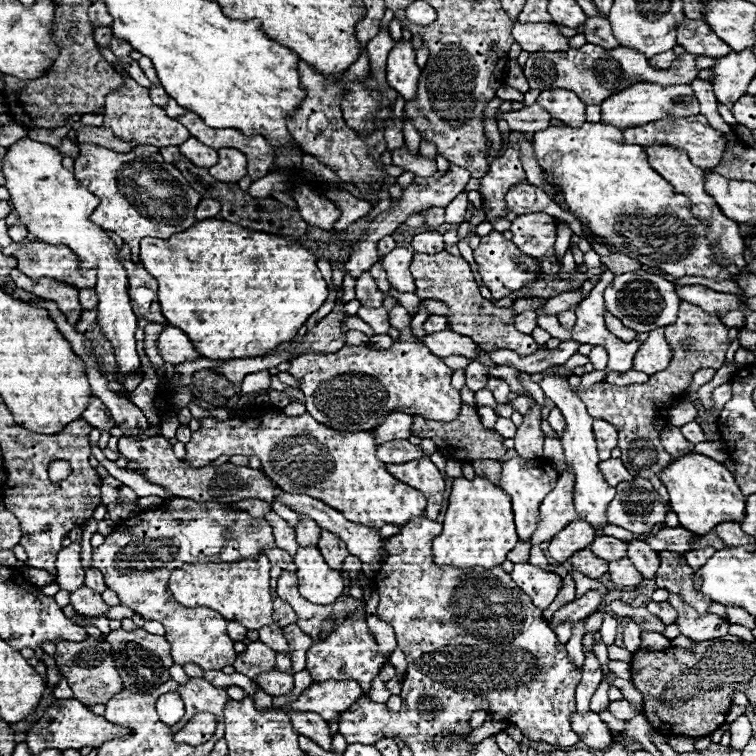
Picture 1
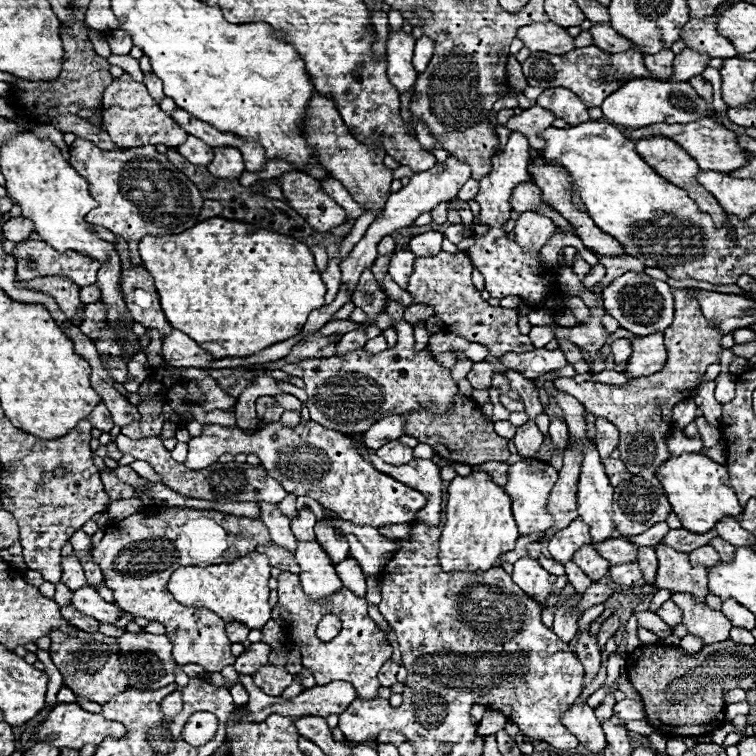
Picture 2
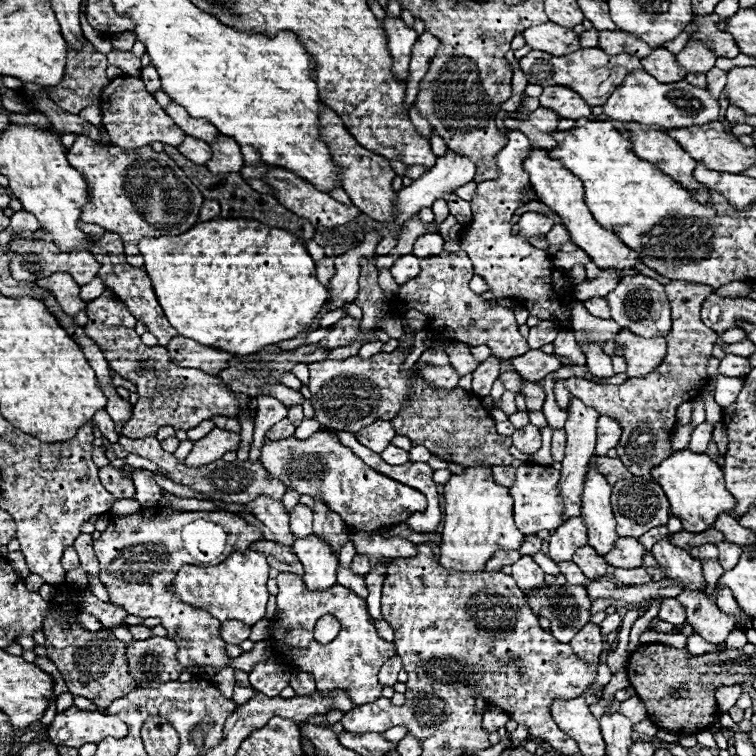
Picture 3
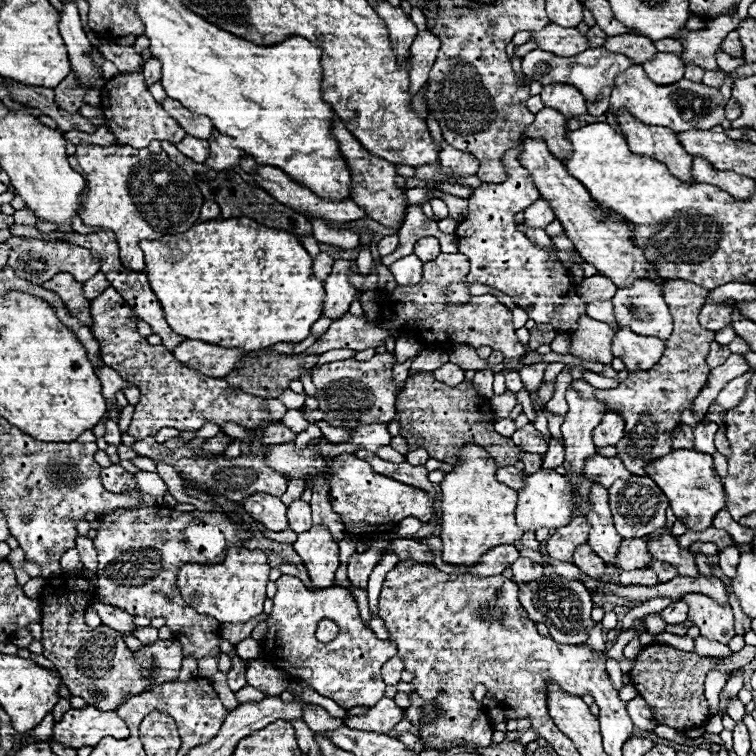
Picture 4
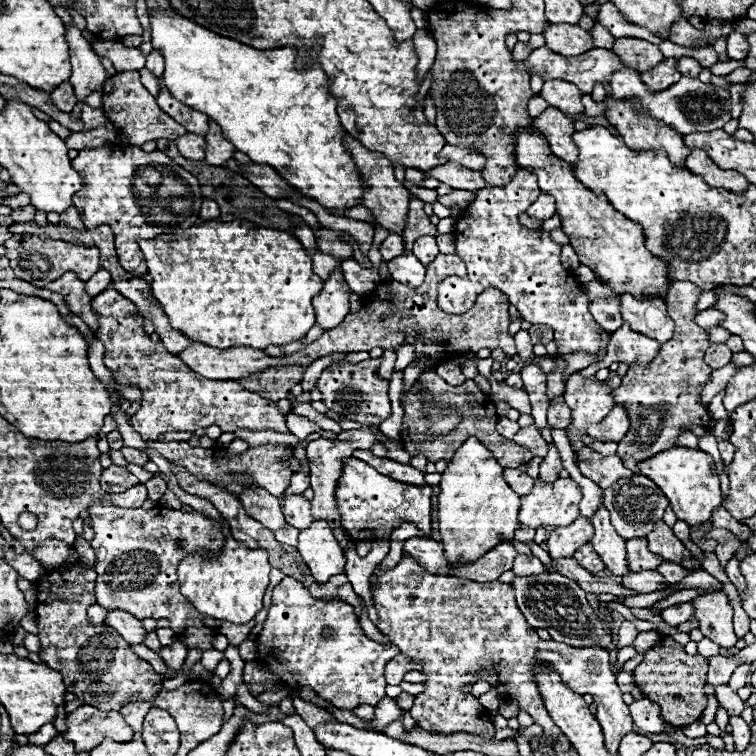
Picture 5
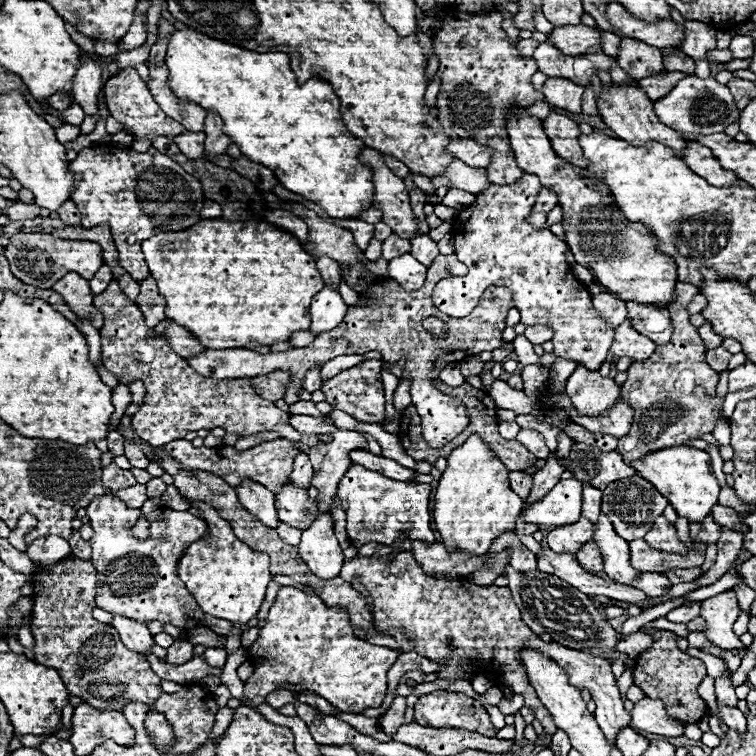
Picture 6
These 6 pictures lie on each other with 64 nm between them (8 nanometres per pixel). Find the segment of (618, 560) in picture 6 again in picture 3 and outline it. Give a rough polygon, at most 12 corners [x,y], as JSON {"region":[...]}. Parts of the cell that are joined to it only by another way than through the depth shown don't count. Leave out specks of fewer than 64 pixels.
{"region":[[590,462],[580,516],[600,556],[618,540],[612,486]]}

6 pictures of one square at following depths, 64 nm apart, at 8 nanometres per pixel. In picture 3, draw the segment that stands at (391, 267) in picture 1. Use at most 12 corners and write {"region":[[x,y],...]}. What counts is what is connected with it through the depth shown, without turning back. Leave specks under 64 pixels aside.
{"region":[[414,254],[398,256],[390,272],[398,284],[406,284],[420,272]]}

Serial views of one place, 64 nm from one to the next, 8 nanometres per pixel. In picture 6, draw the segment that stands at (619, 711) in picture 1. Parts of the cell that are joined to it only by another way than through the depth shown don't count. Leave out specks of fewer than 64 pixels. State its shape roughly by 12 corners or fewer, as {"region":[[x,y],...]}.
{"region":[[642,698],[632,708],[632,728],[682,736],[684,726],[664,714],[662,700]]}

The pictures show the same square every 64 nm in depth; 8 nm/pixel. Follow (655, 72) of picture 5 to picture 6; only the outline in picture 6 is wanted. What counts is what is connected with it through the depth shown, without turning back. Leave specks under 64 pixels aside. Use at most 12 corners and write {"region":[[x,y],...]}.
{"region":[[658,72],[640,80],[650,100],[668,94],[682,72]]}

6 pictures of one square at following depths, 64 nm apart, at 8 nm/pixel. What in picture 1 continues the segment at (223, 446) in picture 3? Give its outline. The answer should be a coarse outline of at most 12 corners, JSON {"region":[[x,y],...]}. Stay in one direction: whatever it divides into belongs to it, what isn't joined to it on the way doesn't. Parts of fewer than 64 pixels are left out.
{"region":[[308,412],[204,418],[192,466],[258,456],[284,492],[380,530],[426,510],[374,432]]}

